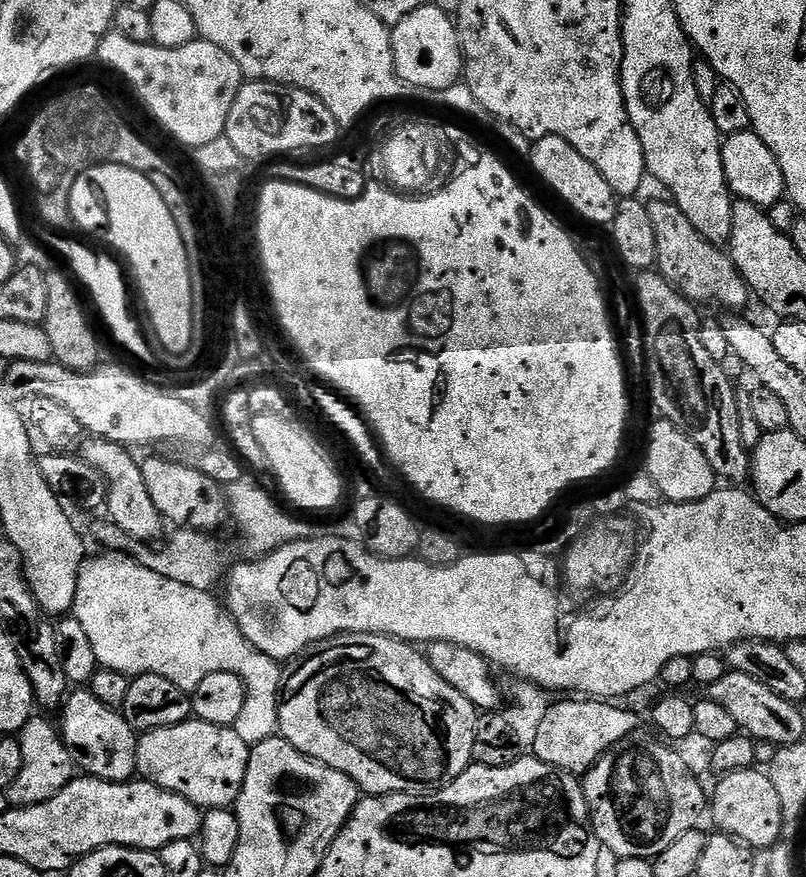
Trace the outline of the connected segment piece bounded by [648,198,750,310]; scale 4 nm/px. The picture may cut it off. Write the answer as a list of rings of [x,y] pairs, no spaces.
[[[671,199],[651,201],[650,223],[654,225],[654,242],[658,242],[656,268],[693,304],[721,304],[724,310],[744,310],[750,299],[748,284],[740,277],[732,257],[717,245],[706,242],[702,234],[690,226],[690,218]]]

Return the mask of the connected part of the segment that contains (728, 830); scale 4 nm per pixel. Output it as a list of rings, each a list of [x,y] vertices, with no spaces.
[[[755,767],[745,768],[742,772],[732,772],[719,781],[716,793],[710,796],[710,816],[717,824],[719,831],[726,836],[733,836],[740,843],[753,850],[772,848],[781,839],[780,831],[786,828],[782,814],[782,802],[778,802],[778,790],[774,790],[774,782],[767,771],[756,772]]]

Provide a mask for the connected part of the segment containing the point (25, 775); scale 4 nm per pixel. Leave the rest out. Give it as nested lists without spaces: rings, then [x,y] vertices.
[[[33,714],[20,729],[18,739],[22,746],[22,774],[18,774],[18,778],[14,778],[12,785],[6,789],[9,805],[40,804],[43,800],[54,798],[54,794],[61,792],[70,781],[76,779],[76,761],[64,745],[60,729],[53,721],[51,724],[50,721],[43,720],[40,714]]]

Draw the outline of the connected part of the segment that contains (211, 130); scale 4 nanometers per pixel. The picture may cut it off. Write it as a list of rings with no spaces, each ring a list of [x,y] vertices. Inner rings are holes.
[[[113,30],[102,38],[98,60],[113,68],[136,91],[149,114],[189,150],[223,136],[226,118],[230,118],[230,106],[234,106],[234,98],[238,98],[240,85],[246,80],[238,62],[234,62],[222,46],[199,38],[190,42],[190,46],[166,50],[154,43],[134,42]]]

